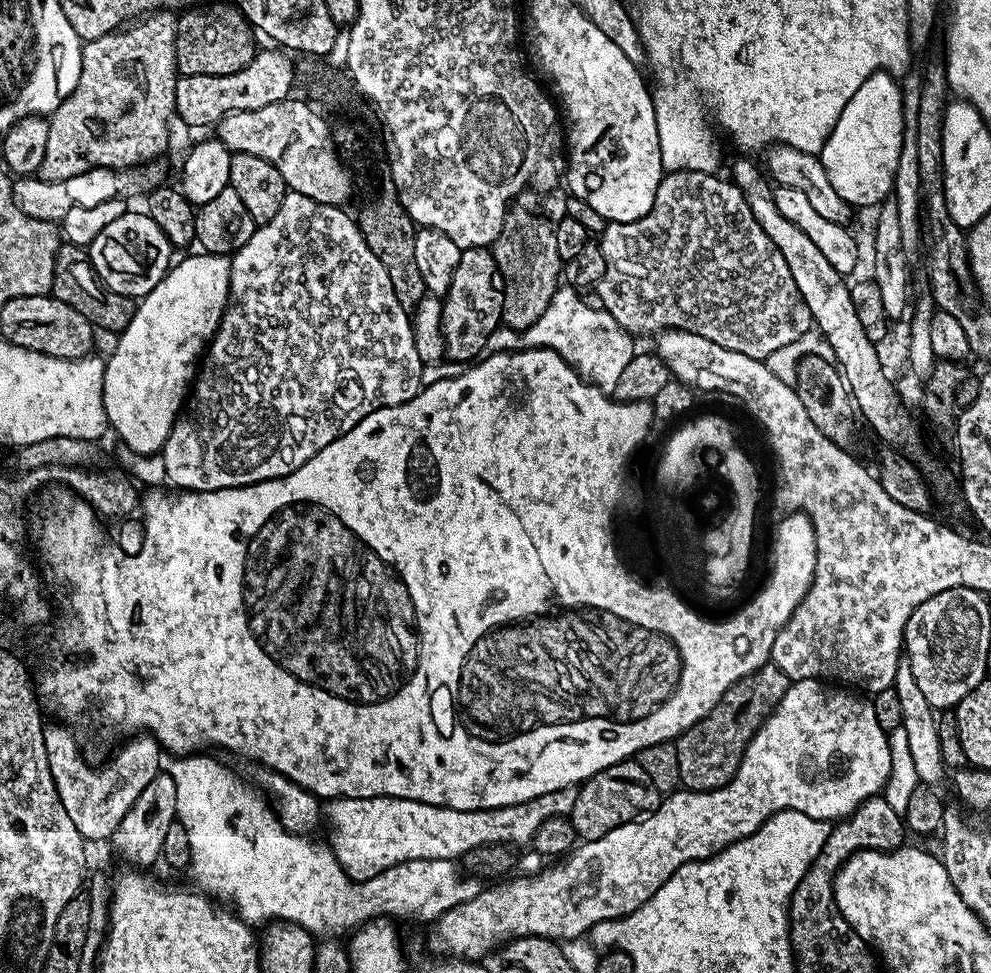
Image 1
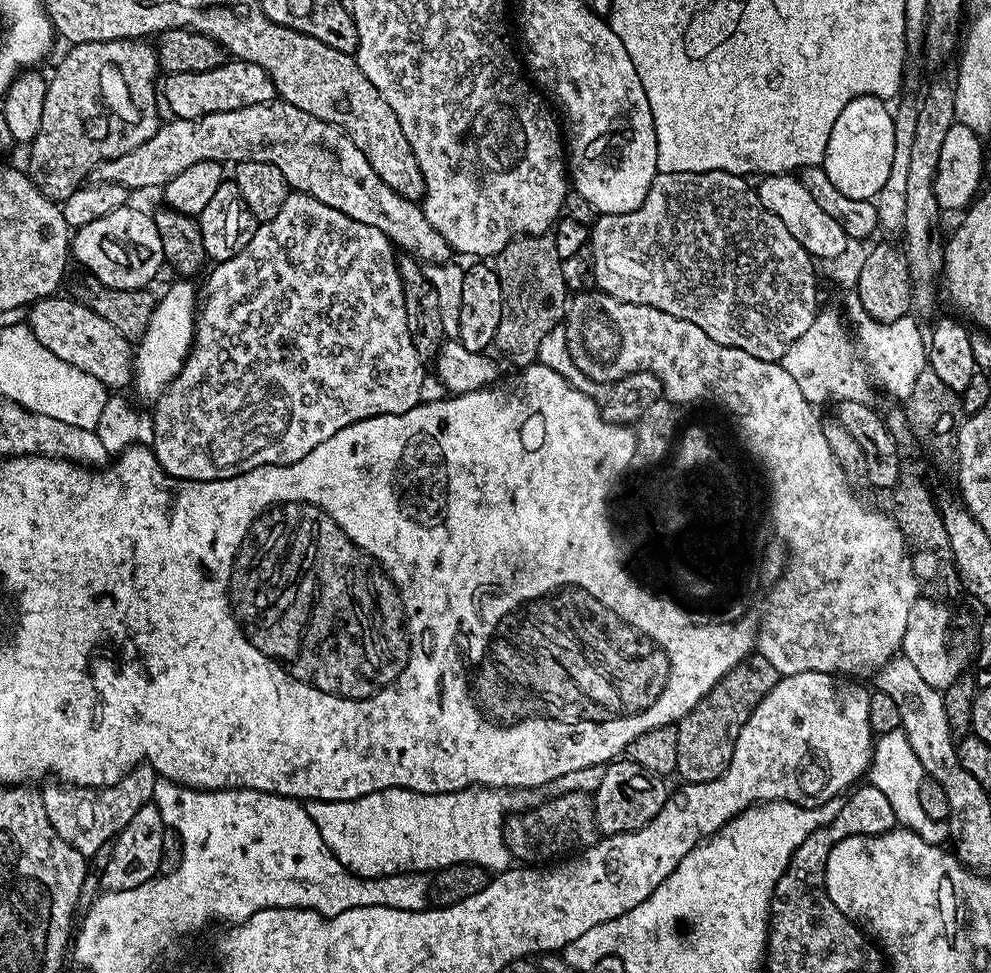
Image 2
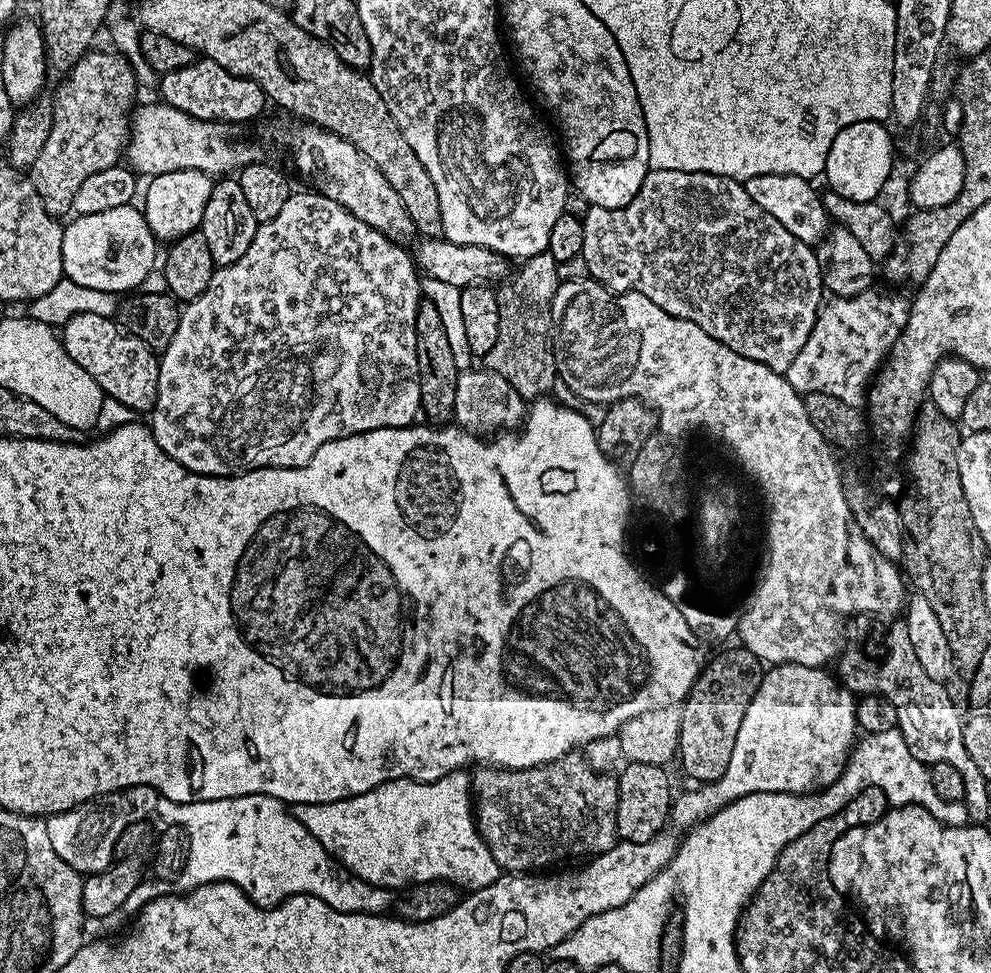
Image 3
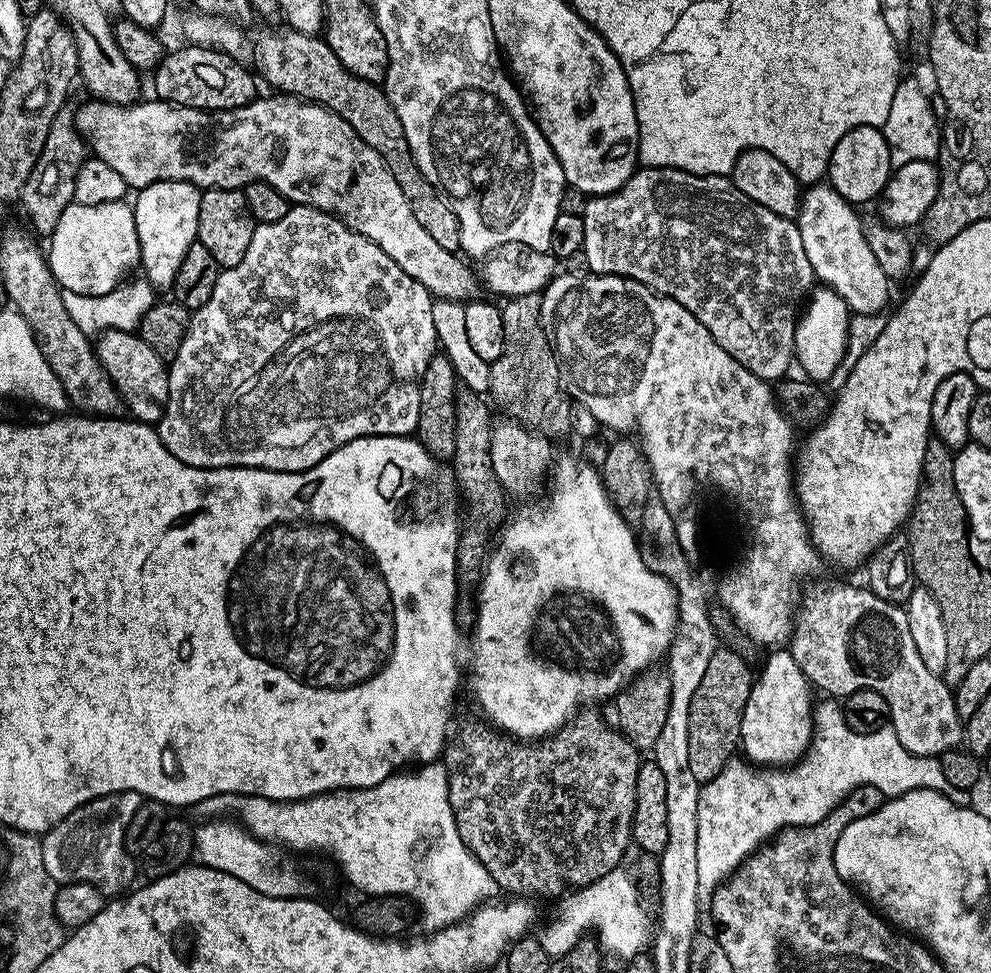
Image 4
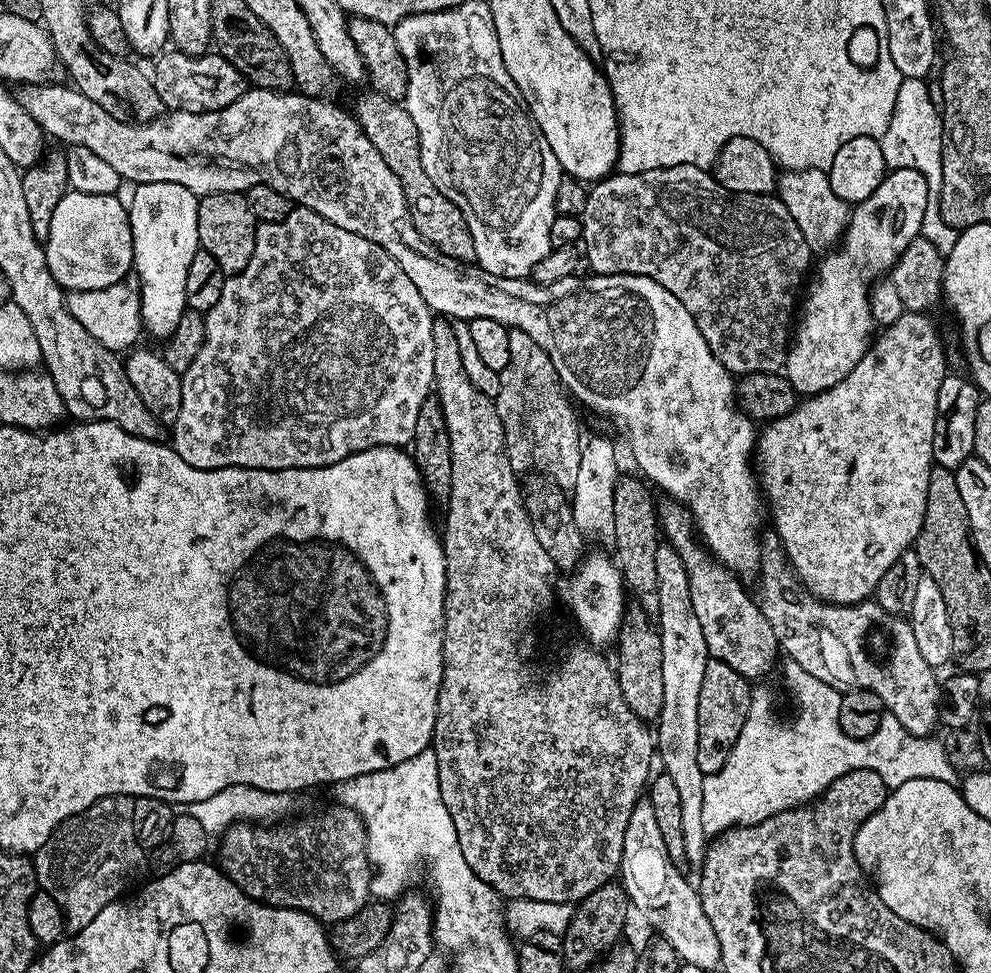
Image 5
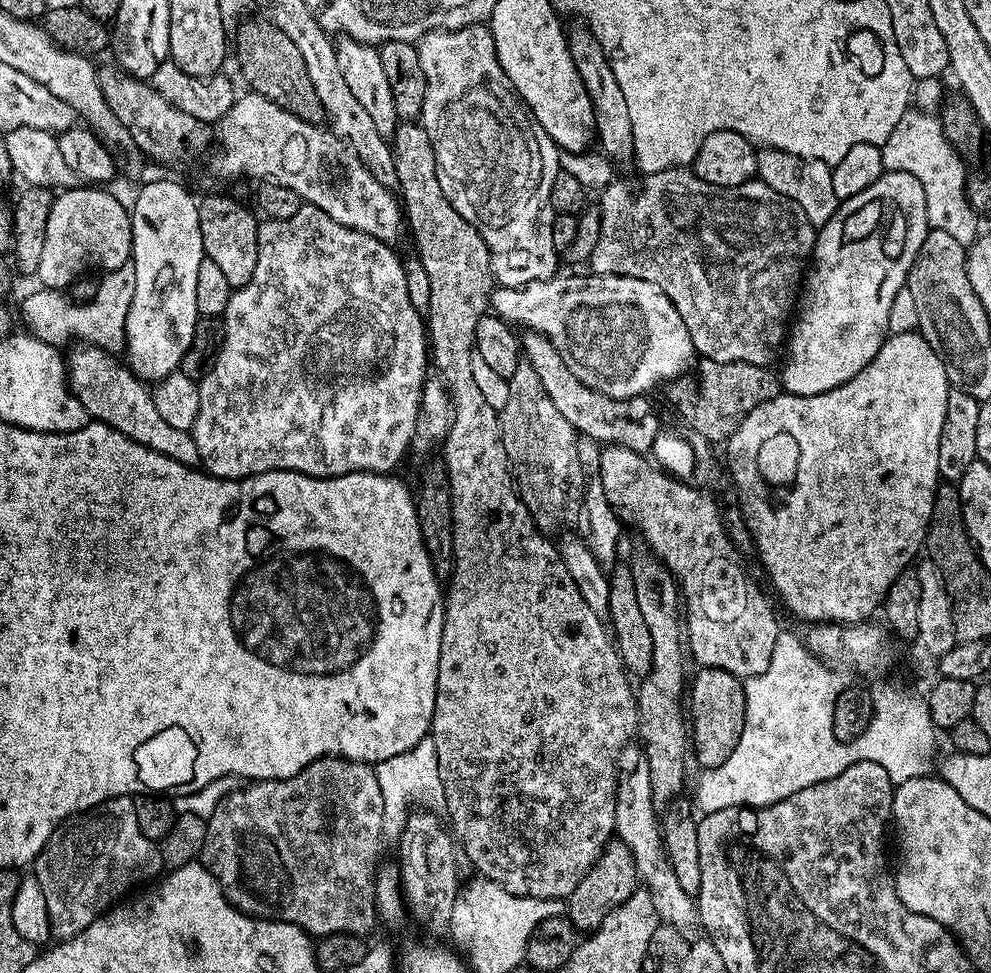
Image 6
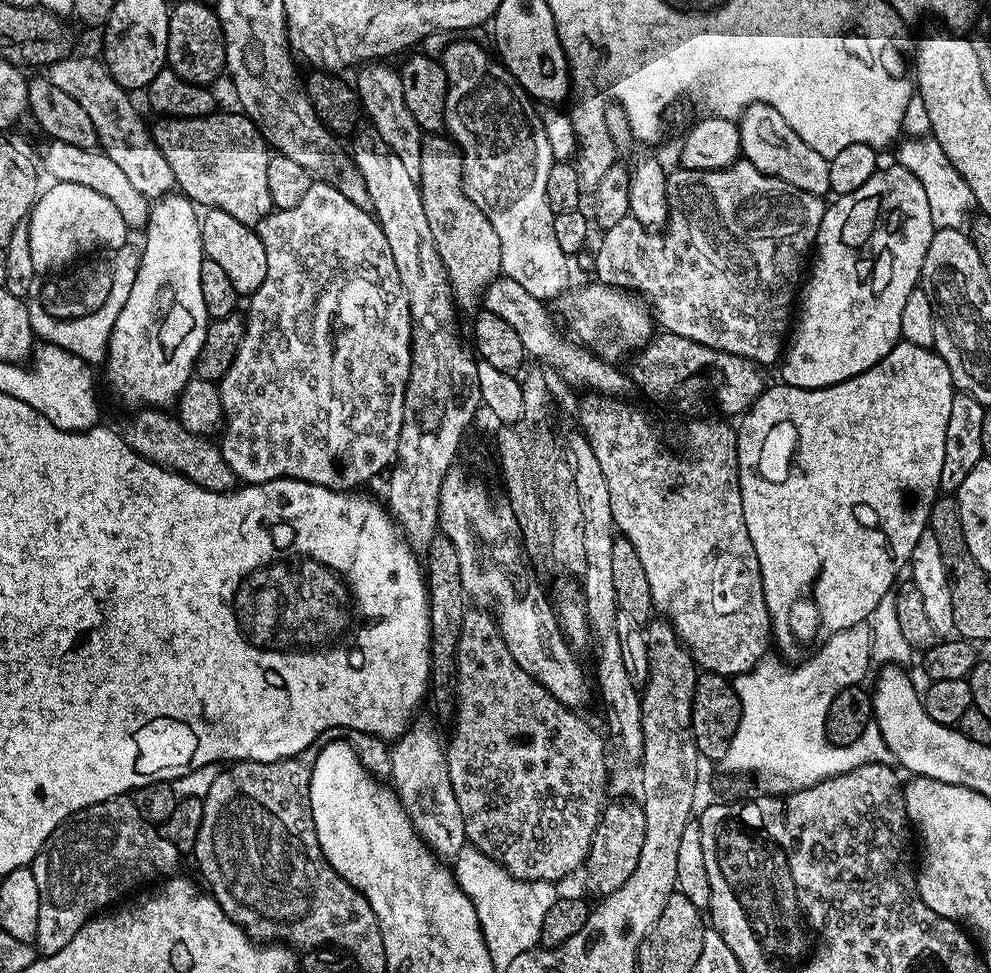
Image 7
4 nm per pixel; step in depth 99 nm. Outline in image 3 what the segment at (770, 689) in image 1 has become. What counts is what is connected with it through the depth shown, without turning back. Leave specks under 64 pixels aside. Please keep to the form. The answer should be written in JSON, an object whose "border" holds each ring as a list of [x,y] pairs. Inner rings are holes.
{"border":[[[741,646],[718,653],[709,664],[707,661],[701,667],[699,678],[694,681],[678,708],[678,764],[680,762],[684,767],[685,774],[692,782],[709,784],[726,774],[726,766],[730,766],[730,754],[734,754],[734,742],[738,742],[742,718],[746,718],[746,706],[750,706],[765,671],[761,660]]]}

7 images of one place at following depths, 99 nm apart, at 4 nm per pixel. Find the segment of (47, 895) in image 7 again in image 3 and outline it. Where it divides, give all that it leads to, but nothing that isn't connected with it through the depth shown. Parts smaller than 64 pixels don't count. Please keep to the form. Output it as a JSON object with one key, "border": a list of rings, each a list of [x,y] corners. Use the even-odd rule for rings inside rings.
{"border":[[[139,784],[129,788],[120,788],[116,792],[107,792],[76,805],[75,808],[58,812],[47,817],[46,823],[50,834],[50,843],[54,845],[54,854],[66,862],[66,866],[81,874],[104,872],[111,868],[116,856],[116,843],[126,830],[126,826],[147,821],[155,813],[158,802],[162,799],[148,784]]]}

